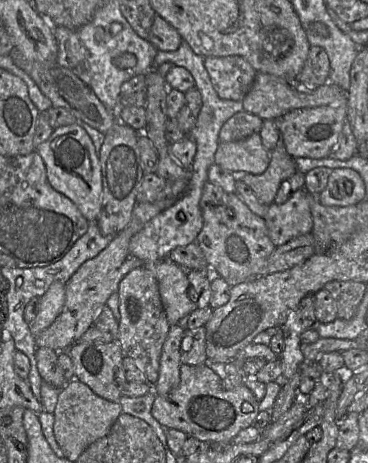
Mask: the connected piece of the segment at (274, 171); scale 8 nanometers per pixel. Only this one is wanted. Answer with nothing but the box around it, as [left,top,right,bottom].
[241,135,297,205]

